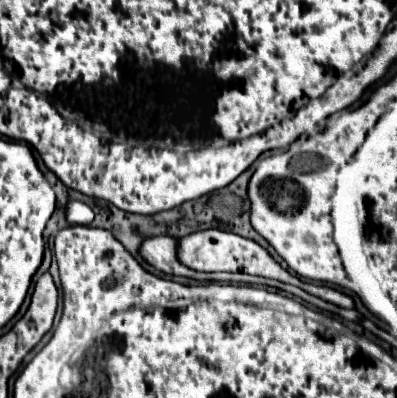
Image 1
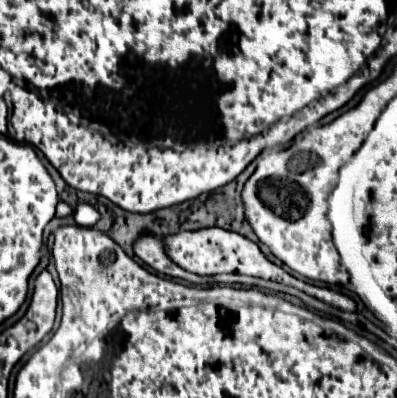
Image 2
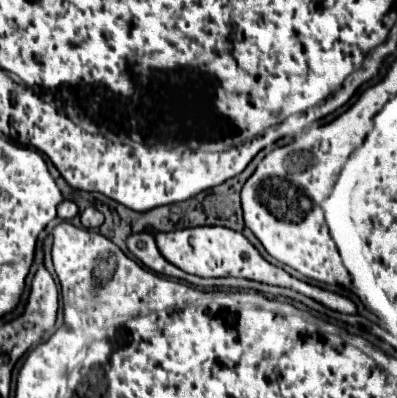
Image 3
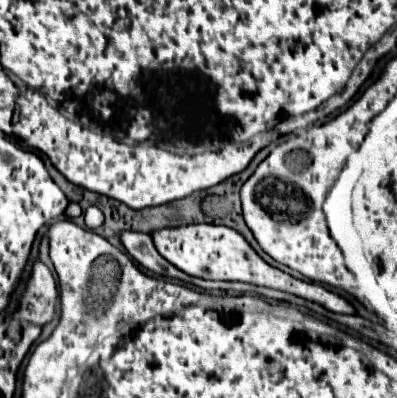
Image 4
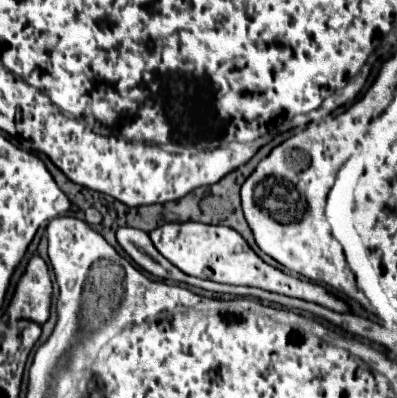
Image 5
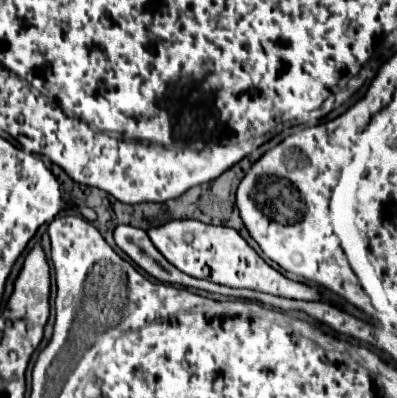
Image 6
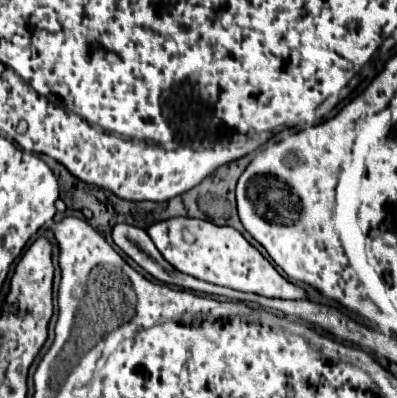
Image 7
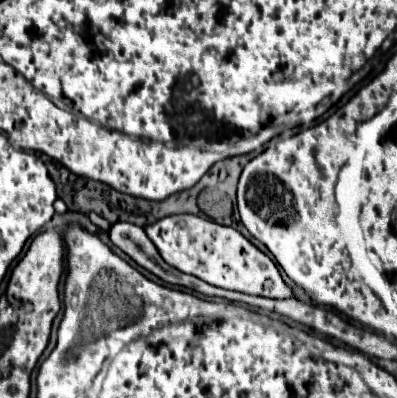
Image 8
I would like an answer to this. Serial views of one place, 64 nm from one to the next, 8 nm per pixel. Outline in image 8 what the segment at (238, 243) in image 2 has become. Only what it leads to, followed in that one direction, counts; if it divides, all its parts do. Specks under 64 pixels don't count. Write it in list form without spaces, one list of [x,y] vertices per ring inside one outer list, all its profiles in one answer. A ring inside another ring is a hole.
[[[178,214],[146,226],[146,234],[158,248],[160,256],[184,274],[192,274],[208,284],[244,294],[256,294],[266,298],[292,296],[292,288],[282,280],[274,262],[230,226],[222,226],[192,214]]]

